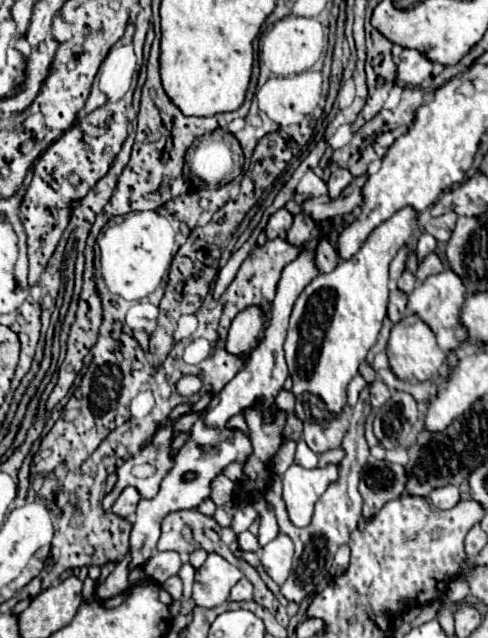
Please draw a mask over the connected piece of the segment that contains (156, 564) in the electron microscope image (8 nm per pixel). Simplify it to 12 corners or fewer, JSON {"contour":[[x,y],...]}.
{"contour":[[156,552],[144,566],[148,578],[163,584],[177,575],[178,552]]}

